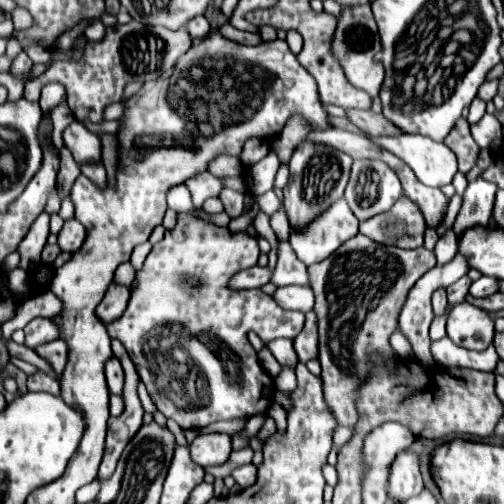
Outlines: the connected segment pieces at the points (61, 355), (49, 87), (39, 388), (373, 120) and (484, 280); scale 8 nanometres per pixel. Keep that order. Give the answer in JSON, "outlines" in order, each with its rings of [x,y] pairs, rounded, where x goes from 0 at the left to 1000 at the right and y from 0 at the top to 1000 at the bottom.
{"outlines":[[[[103,675],[95,683],[83,683],[83,687],[71,690],[71,702],[83,706],[115,746],[123,742],[127,722],[131,722],[131,683],[127,683],[127,675]]],[[[91,167],[83,175],[83,190],[79,190],[79,214],[99,222],[111,206],[119,206],[119,198],[127,194],[127,171],[123,167]]],[[[75,738],[67,746],[56,746],[56,774],[60,778],[95,778],[103,786],[119,786],[119,766],[115,754],[107,754],[103,746]]],[[[690,218],[690,234],[730,270],[790,270],[798,258],[770,242],[758,226],[742,226],[734,218]]],[[[952,548],[933,567],[933,583],[944,591],[964,591],[964,587],[976,587],[980,579],[988,579],[988,556],[972,548]]]]}

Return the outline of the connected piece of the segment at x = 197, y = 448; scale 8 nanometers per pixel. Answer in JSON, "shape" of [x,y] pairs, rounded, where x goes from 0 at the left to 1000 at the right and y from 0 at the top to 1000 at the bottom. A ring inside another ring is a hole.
{"shape":[[[397,861],[377,881],[377,901],[389,921],[401,929],[409,925],[437,925],[452,913],[460,897],[460,865],[456,861]]]}

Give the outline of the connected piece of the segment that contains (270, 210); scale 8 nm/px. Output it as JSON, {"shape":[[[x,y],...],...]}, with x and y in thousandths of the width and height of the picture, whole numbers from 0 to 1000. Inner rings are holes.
{"shape":[[[536,377],[536,381],[520,385],[520,389],[512,389],[512,405],[516,405],[516,417],[520,417],[524,425],[532,425],[532,429],[540,429],[544,421],[552,421],[556,409],[560,409],[544,377]]]}

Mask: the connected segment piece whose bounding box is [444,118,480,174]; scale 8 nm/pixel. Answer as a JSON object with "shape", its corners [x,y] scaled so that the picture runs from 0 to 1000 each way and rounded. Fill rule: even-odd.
{"shape":[[[913,234],[901,254],[889,262],[889,270],[881,274],[881,286],[905,306],[909,313],[909,337],[917,345],[925,345],[933,333],[944,329],[948,310],[952,310],[952,294],[933,266],[933,246],[925,234]]]}

